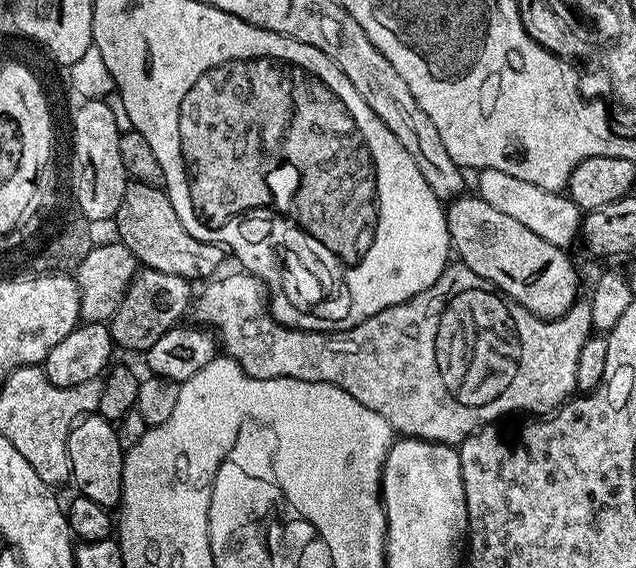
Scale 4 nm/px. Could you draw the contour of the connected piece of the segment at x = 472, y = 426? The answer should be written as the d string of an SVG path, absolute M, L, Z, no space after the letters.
M459 262L445 268L444 273L438 278L438 282L434 282L434 286L430 286L422 294L418 294L398 306L390 306L386 310L366 318L358 326L347 328L341 332L311 332L310 330L291 328L285 324L280 324L272 317L268 289L257 276L252 276L249 272L243 270L236 270L233 276L223 276L209 279L201 287L205 287L201 292L199 289L194 300L194 312L196 308L197 316L195 319L215 333L223 351L231 356L233 360L236 360L238 366L242 366L242 370L247 376L253 376L259 380L294 378L302 382L333 384L335 388L346 390L346 394L358 398L358 402L362 402L362 406L370 406L370 410L374 410L374 414L382 414L382 418L386 418L386 422L390 422L392 429L399 433L401 437L430 440L434 444L459 446L469 434L476 431L478 426L488 426L493 422L500 422L503 416L508 416L511 412L532 412L528 414L555 413L556 409L577 391L578 354L582 354L582 346L594 332L591 322L591 306L587 299L577 299L566 314L562 314L553 320L544 320L540 316L530 314L530 310L526 310L521 304L511 300L510 297L495 291L490 282L478 278L478 274L474 274L474 270L470 270L465 264Z

